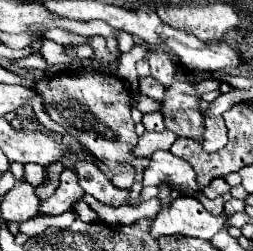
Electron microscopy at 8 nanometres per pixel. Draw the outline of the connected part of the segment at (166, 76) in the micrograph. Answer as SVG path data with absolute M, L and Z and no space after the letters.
M155 48L155 50L149 52L147 60L151 64L151 76L155 80L159 80L163 86L171 86L173 76L175 76L175 68L173 68L173 62L171 62L169 54L161 48Z

